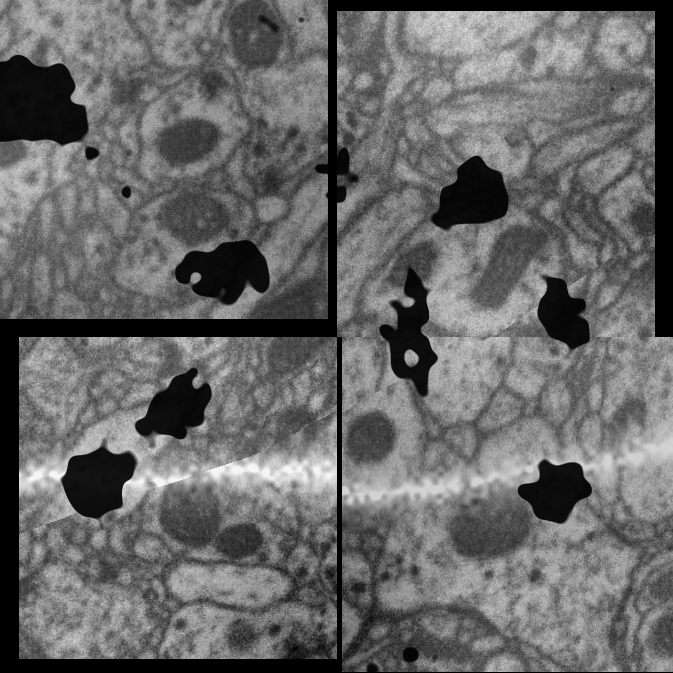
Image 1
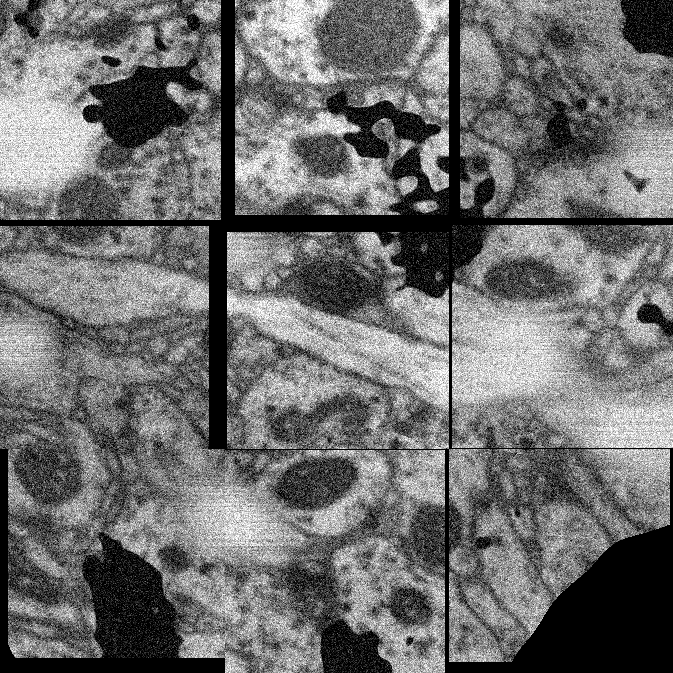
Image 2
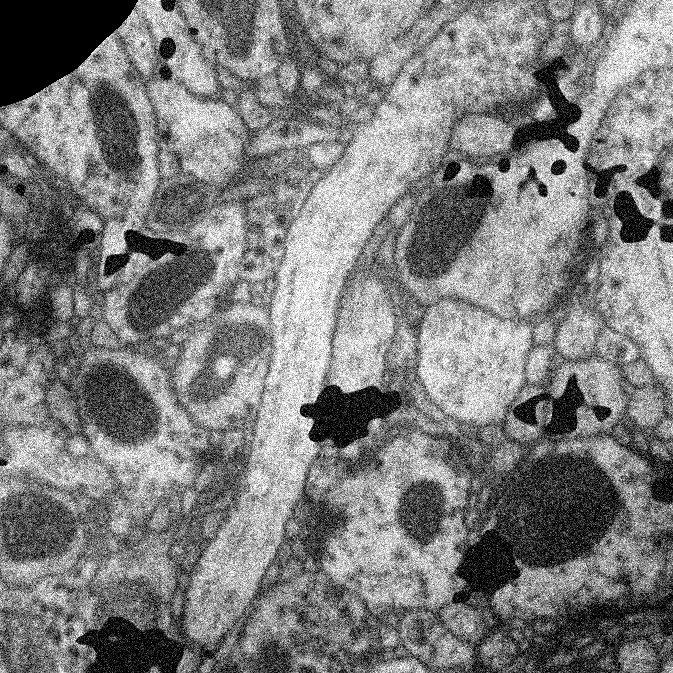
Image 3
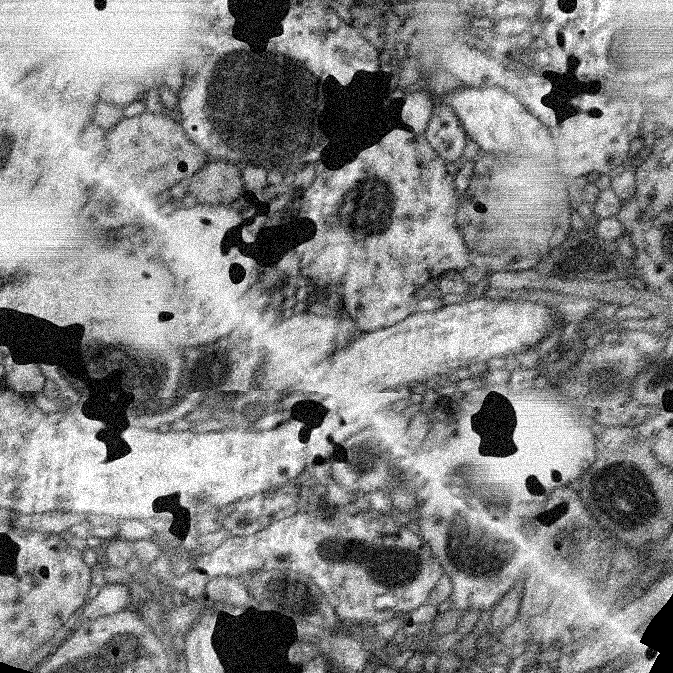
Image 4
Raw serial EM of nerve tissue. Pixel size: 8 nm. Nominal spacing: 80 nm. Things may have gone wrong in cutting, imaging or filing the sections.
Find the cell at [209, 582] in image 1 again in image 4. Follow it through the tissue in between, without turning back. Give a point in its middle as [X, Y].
[495, 119]

